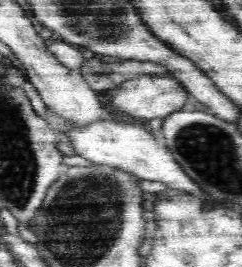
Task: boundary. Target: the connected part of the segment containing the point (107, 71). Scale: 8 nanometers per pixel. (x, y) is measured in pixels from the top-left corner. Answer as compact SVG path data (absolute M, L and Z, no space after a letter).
M131 59L123 64L105 64L99 60L85 62L83 68L85 81L93 90L111 90L111 88L121 87L123 82L132 80L140 75L171 76L168 69L161 63L141 62Z

